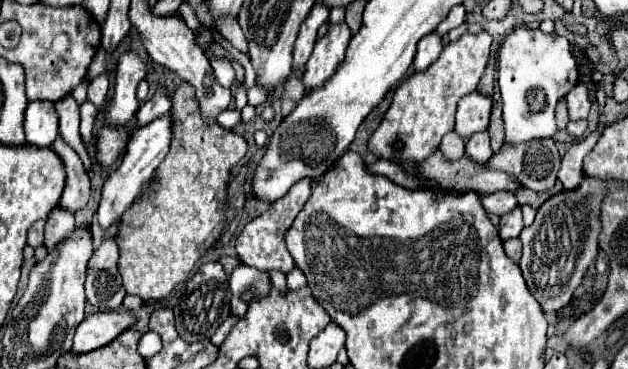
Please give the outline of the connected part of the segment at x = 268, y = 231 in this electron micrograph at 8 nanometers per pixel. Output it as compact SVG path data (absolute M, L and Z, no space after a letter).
M303 178L299 180L283 198L275 200L267 212L263 212L261 216L253 218L245 230L239 234L237 238L237 254L239 254L239 260L247 266L253 266L257 270L265 270L265 272L271 272L271 270L279 270L283 272L285 276L295 268L295 262L291 258L291 254L287 252L285 244L283 244L283 234L291 228L293 220L297 218L297 214L301 212L301 208L305 206L305 202L309 200L311 196L311 186L313 186L313 180L309 178Z

